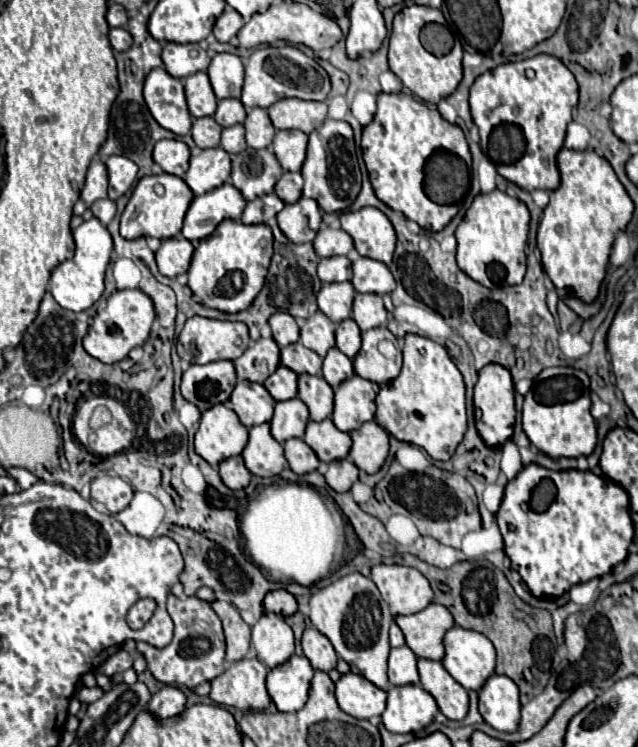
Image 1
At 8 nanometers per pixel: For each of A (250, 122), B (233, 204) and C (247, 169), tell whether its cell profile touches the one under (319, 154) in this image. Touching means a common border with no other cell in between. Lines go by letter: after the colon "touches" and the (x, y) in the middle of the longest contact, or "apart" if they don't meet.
A: apart
B: apart
C: apart

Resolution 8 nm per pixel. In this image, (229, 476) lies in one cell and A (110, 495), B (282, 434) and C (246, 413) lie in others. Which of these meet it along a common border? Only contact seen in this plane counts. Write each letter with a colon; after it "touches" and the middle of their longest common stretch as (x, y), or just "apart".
A: apart
B: apart
C: apart

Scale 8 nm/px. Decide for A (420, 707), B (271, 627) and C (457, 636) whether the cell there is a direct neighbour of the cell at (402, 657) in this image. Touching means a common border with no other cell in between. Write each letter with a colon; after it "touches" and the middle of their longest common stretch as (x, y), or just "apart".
A: touches (404, 685)
B: apart
C: apart

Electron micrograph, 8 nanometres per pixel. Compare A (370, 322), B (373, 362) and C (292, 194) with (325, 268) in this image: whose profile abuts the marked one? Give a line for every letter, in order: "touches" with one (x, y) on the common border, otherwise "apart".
A: apart
B: apart
C: apart

